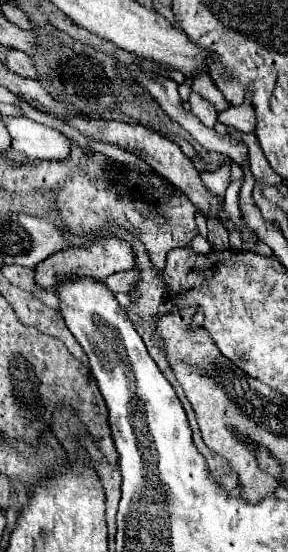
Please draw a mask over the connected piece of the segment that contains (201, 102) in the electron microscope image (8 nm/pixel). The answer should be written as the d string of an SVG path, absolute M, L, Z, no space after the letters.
M190 93L190 105L192 105L192 113L206 125L206 127L214 127L216 125L216 107L206 101L204 97L200 97L198 93Z

